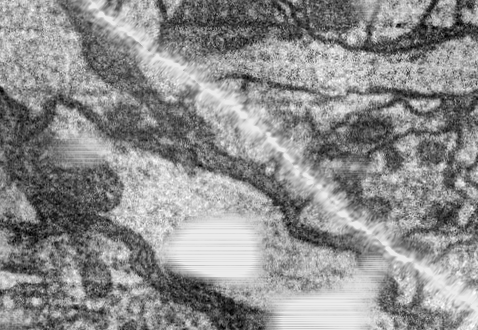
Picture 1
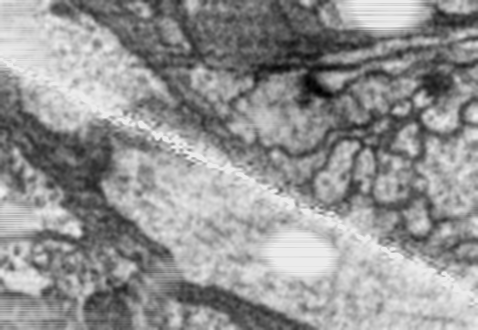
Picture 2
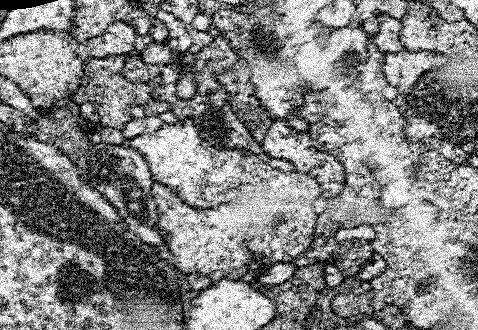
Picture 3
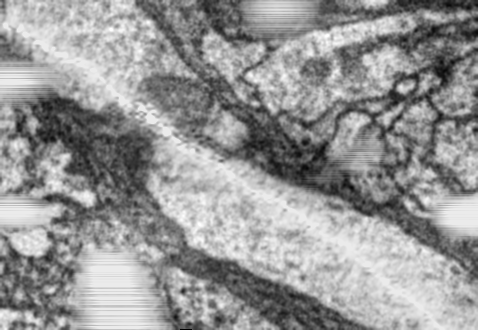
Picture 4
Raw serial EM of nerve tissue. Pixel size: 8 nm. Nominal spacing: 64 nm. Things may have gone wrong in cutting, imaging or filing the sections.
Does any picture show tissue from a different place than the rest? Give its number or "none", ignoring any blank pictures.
3

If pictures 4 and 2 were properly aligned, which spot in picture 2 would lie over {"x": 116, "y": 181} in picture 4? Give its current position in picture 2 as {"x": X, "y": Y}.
{"x": 110, "y": 215}

